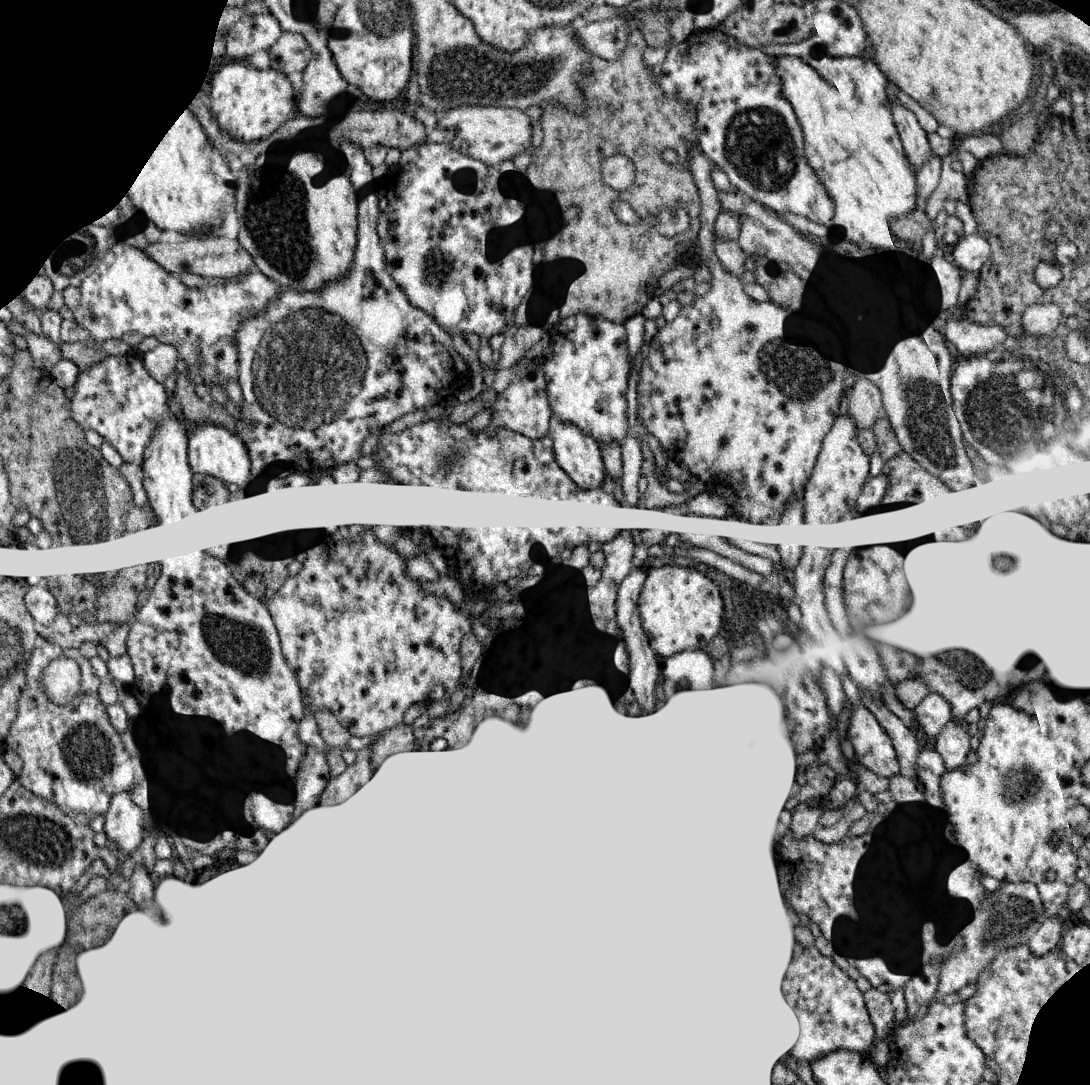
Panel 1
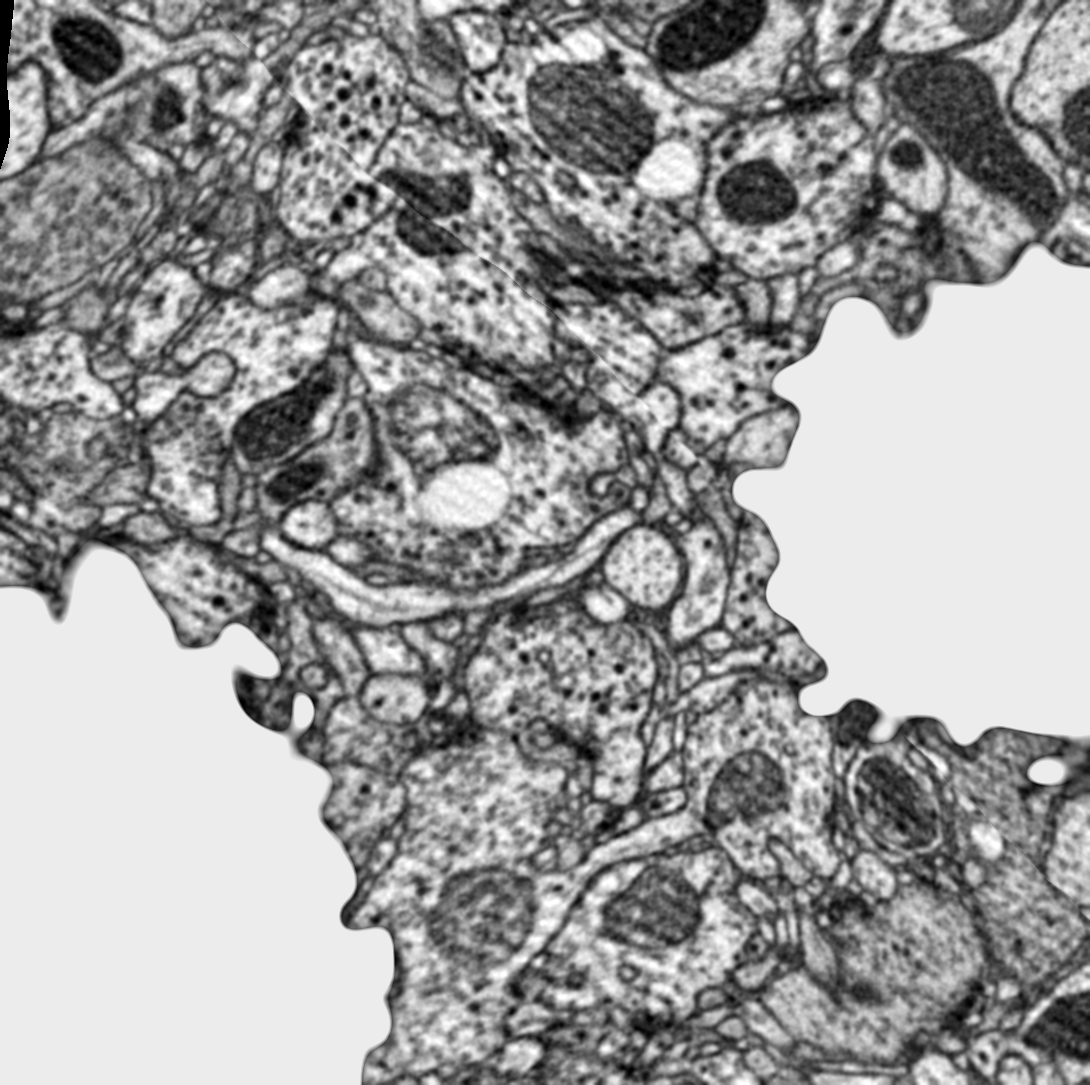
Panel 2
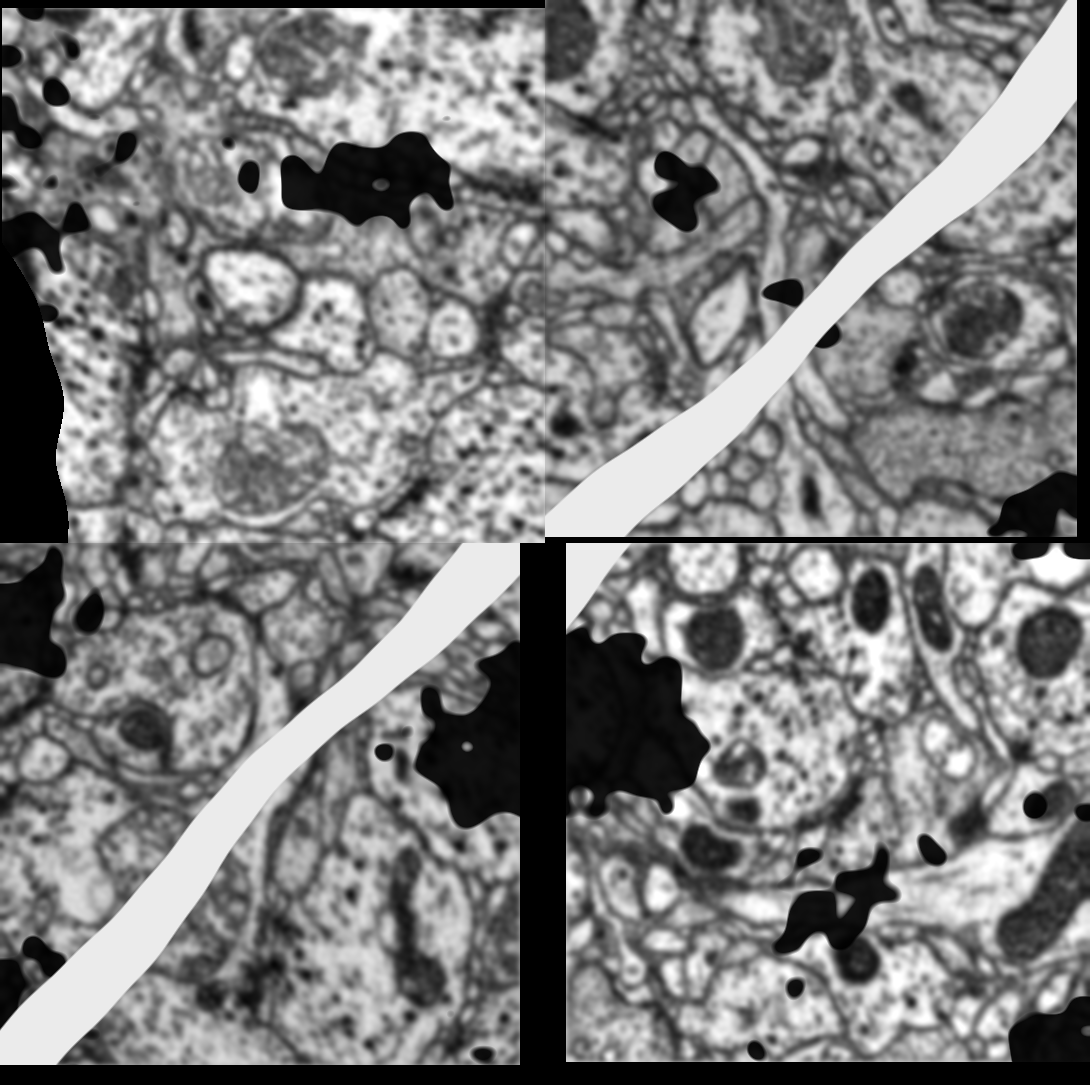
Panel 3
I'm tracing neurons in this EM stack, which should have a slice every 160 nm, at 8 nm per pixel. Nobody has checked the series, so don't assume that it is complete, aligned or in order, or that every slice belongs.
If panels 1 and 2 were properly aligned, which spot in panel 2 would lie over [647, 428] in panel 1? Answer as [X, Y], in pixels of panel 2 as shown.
[728, 443]

